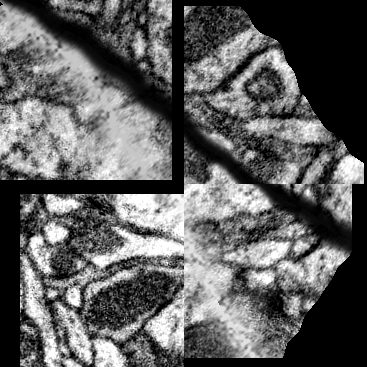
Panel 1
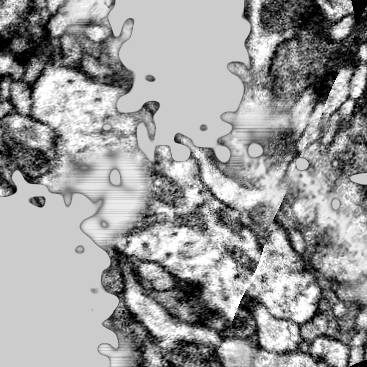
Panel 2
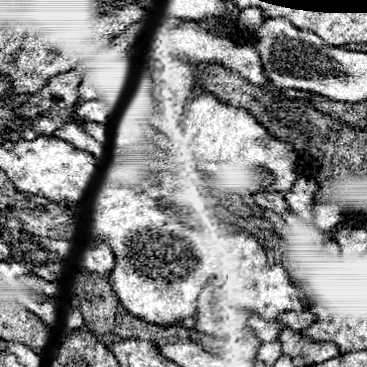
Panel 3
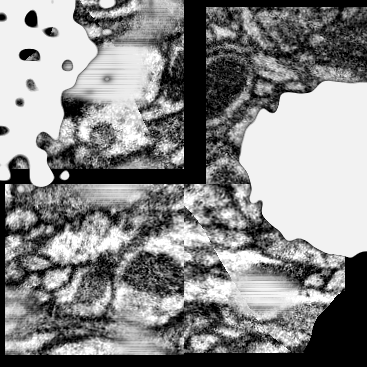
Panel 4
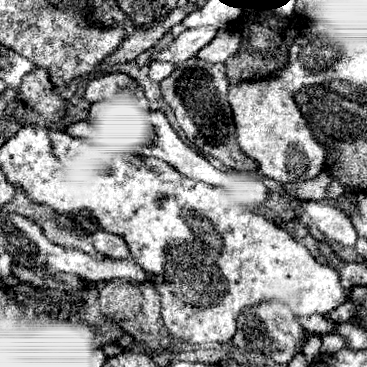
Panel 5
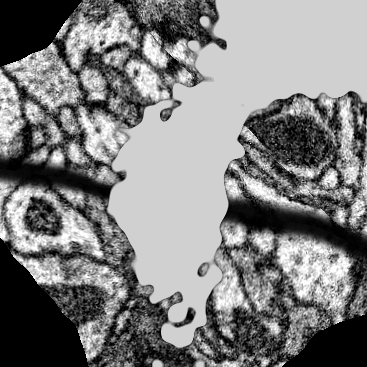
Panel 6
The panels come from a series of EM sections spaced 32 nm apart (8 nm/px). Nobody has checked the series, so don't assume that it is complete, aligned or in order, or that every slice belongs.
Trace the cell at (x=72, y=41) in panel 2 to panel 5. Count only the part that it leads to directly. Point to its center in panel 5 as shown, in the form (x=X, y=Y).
(x=358, y=275)

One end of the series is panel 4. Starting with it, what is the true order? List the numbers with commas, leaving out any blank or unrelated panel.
4, 3, 6, 1, 5, 2

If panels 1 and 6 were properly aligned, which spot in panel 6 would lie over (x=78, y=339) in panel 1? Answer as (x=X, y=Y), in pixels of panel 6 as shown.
(x=345, y=132)

